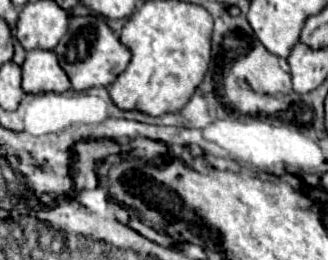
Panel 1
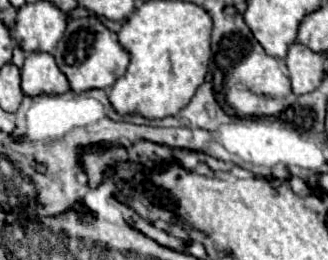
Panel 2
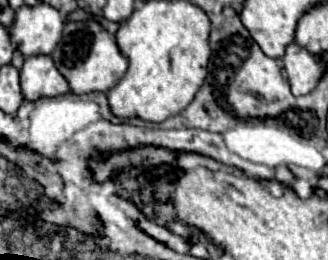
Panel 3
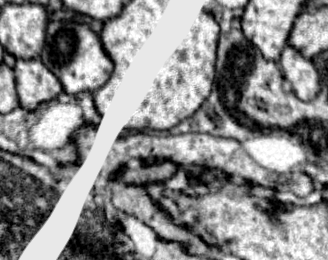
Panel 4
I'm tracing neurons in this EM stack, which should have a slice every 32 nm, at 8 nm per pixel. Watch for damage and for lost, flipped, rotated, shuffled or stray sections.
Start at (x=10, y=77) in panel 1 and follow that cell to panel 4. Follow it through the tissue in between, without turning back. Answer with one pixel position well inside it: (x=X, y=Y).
(x=1, y=88)

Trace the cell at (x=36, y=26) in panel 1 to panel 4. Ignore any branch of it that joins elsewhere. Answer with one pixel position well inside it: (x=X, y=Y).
(x=20, y=30)

